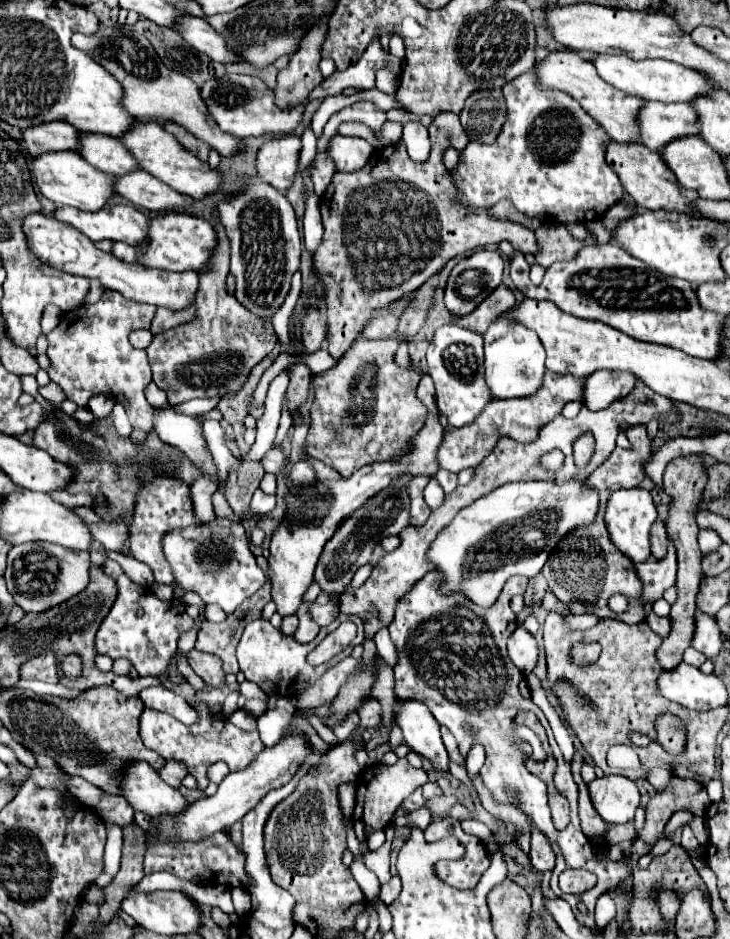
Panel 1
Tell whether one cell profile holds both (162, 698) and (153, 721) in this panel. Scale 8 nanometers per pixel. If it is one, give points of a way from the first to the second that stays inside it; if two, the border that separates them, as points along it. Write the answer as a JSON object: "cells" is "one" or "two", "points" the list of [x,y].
{"cells":"two","points":[[146,707],[157,710],[157,712],[170,714],[179,722],[190,726],[198,722],[198,712],[193,707],[190,707],[188,702]]}

